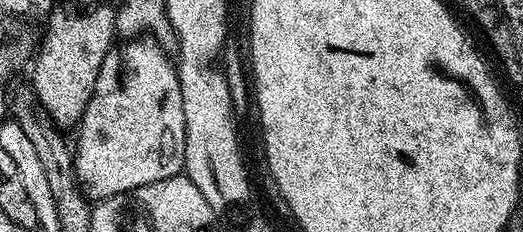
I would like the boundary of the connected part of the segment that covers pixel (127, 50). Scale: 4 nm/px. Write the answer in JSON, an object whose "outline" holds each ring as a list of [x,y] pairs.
{"outline":[[[128,38],[125,44],[117,43],[106,54],[102,62],[102,70],[98,70],[98,82],[94,82],[94,94],[86,106],[84,116],[78,123],[76,144],[74,140],[74,163],[76,165],[76,183],[80,191],[89,201],[99,202],[108,200],[123,192],[134,190],[138,186],[146,186],[150,182],[165,180],[171,176],[179,176],[184,171],[184,115],[182,114],[182,86],[176,73],[177,65],[168,61],[168,56],[163,52],[161,45],[152,38]]]}

